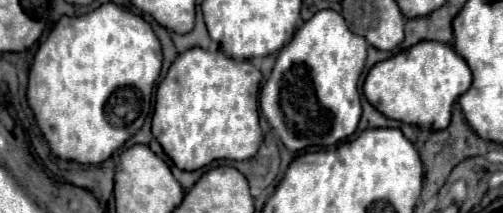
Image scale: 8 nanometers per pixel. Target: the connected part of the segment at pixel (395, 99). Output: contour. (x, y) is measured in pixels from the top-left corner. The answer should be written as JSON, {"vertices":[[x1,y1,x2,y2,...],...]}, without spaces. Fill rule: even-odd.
{"vertices":[[419,41,373,65,363,83,363,93,367,101,389,119,439,131,449,125,453,103,469,89,469,85,471,71,449,43]]}

